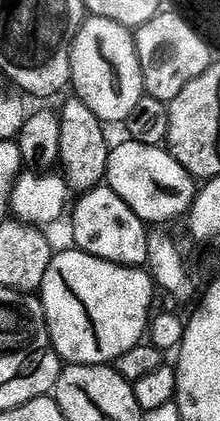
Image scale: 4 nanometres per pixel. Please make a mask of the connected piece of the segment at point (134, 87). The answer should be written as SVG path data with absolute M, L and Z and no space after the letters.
M86 16L81 26L77 28L77 33L73 36L73 46L69 49L69 85L75 96L86 105L98 122L125 122L127 115L131 115L135 103L139 103L139 99L146 96L143 75L139 67L137 43L129 28L111 19Z

